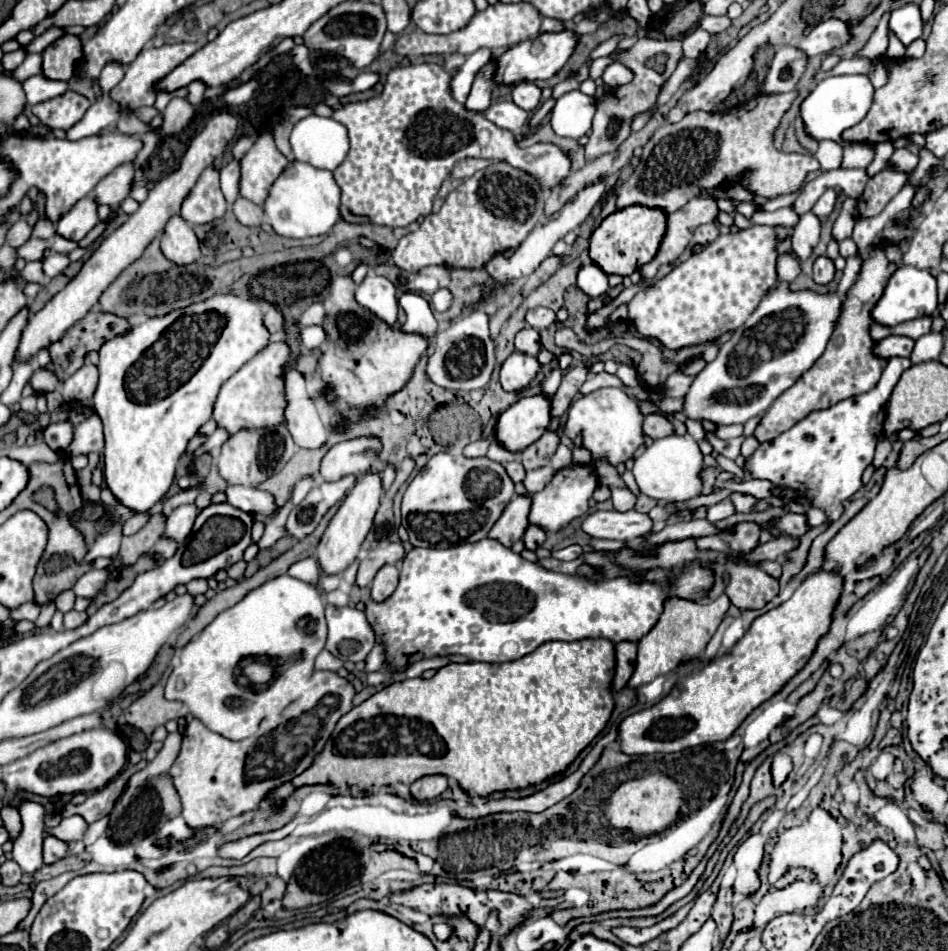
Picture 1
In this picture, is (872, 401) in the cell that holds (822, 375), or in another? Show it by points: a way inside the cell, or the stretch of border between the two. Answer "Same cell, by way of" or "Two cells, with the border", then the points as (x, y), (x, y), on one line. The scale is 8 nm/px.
Two cells, with the border (796, 423), (807, 417), (812, 411), (829, 409), (840, 401), (844, 401), (844, 399), (851, 399), (871, 391), (878, 384), (887, 360)

